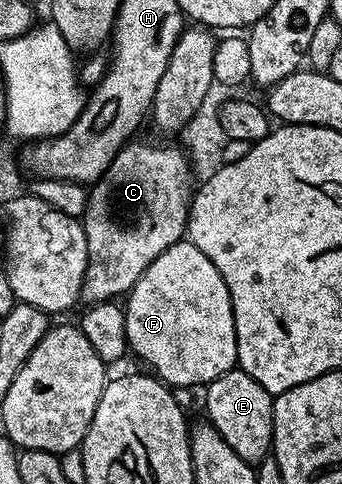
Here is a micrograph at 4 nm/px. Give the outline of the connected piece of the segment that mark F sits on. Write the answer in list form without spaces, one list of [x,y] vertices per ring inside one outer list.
[[[189,240],[176,241],[149,264],[124,298],[123,308],[131,353],[146,361],[166,386],[207,387],[237,365],[235,319],[227,283],[215,263]]]

